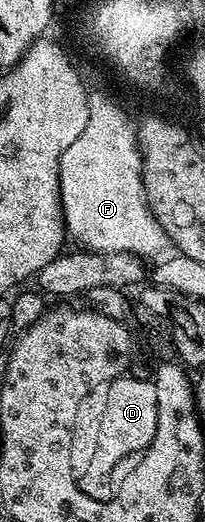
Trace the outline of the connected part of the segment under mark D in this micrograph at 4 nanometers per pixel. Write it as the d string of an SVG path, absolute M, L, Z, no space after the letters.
M123 374L105 385L102 394L98 441L95 442L86 465L83 468L81 465L76 476L80 490L84 490L88 498L96 498L96 502L108 502L114 499L116 488L110 483L114 480L114 471L117 470L118 464L124 463L133 452L145 453L154 443L158 425L158 391L153 379Z

